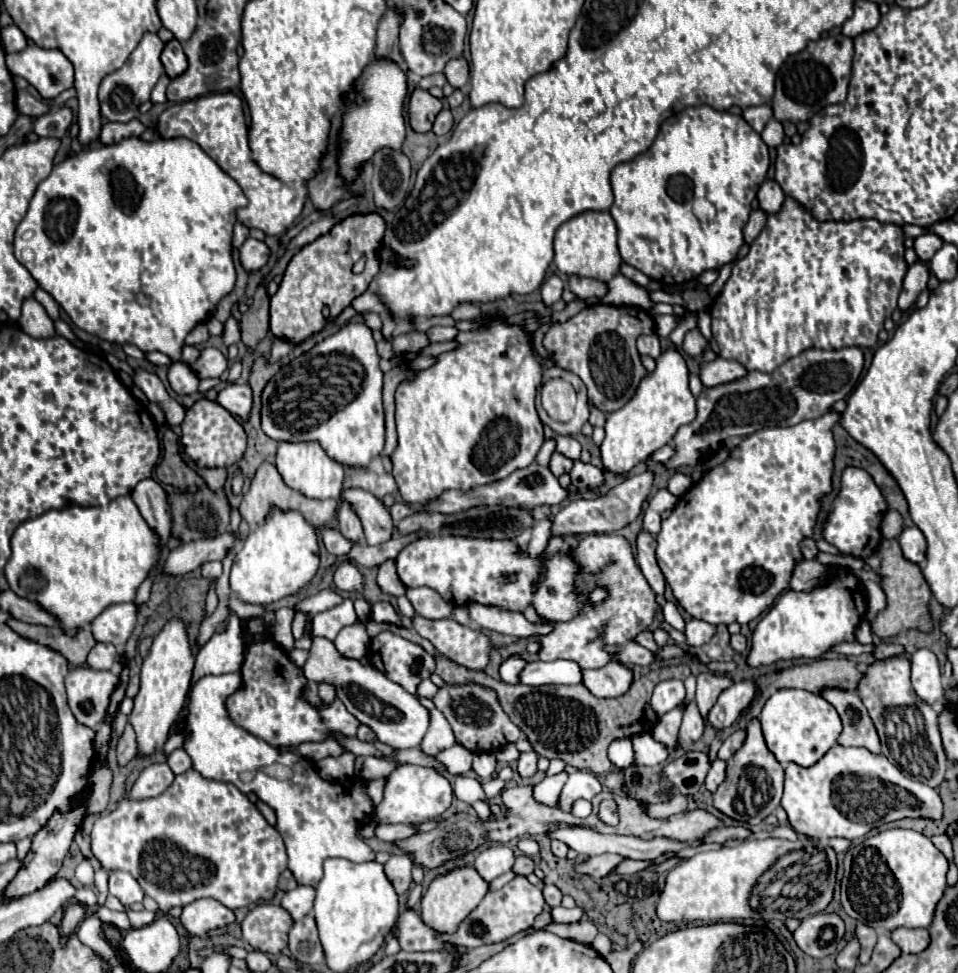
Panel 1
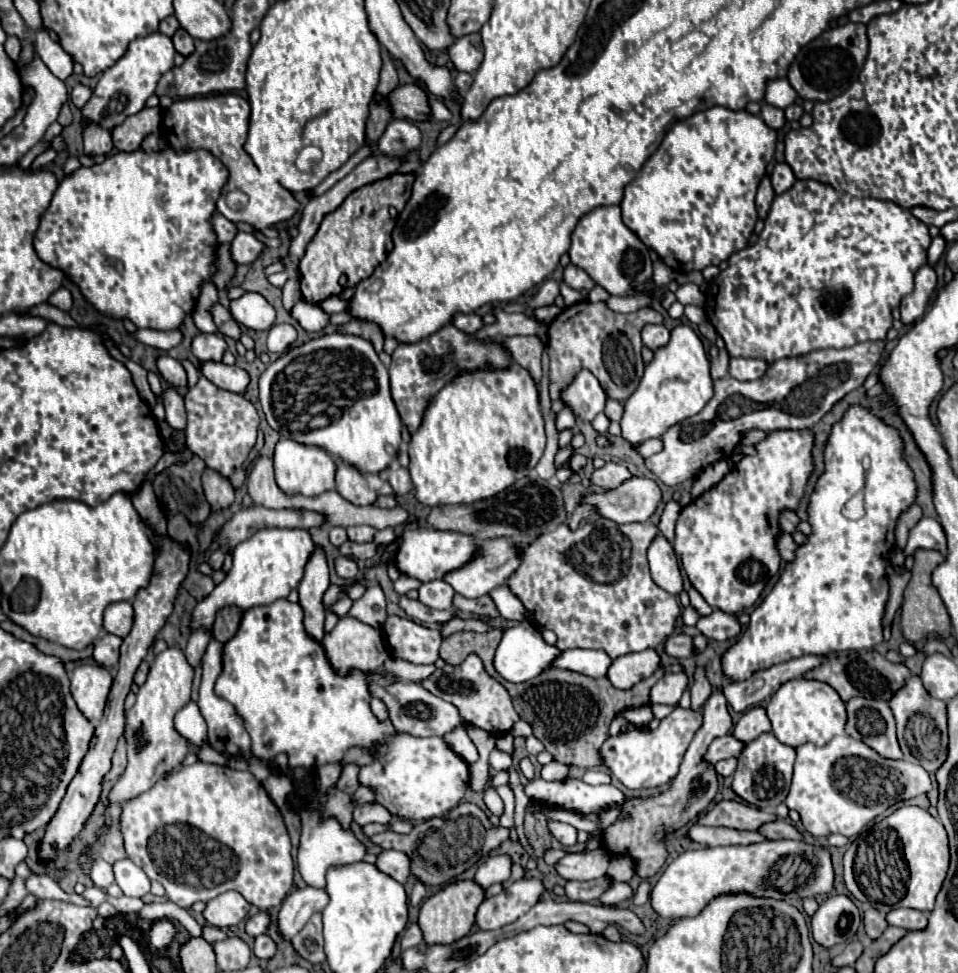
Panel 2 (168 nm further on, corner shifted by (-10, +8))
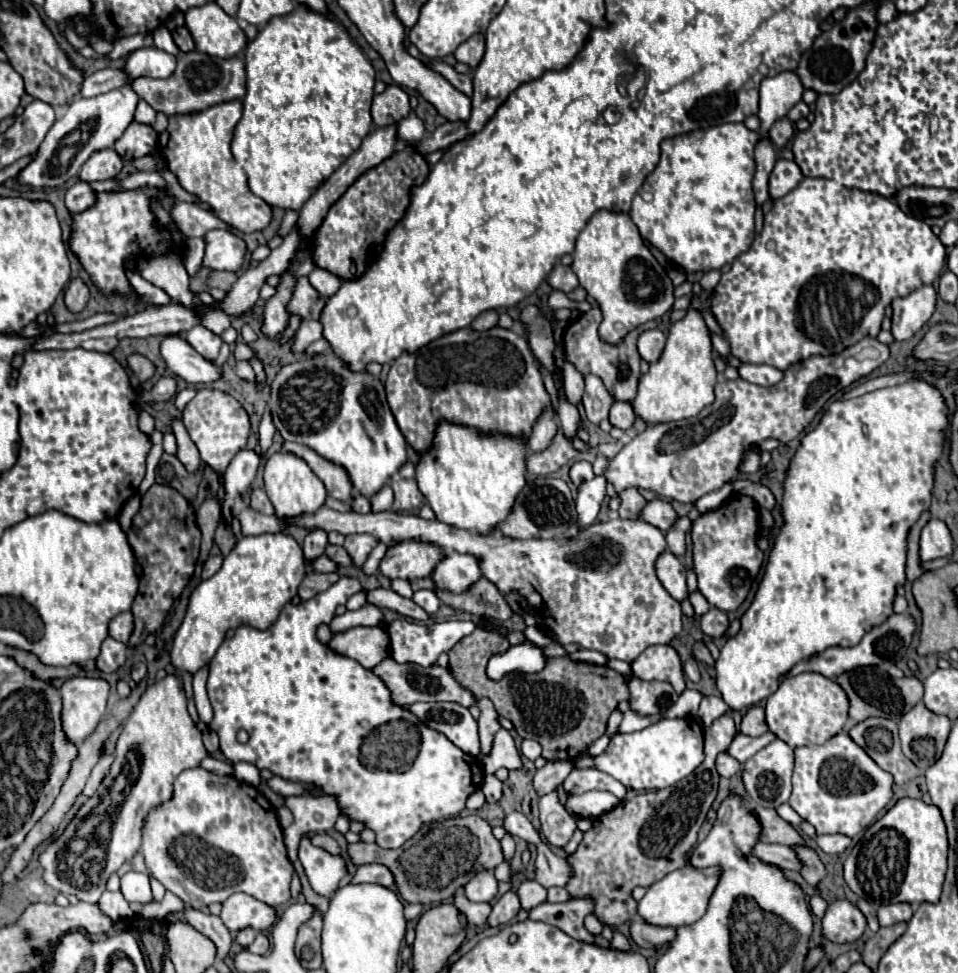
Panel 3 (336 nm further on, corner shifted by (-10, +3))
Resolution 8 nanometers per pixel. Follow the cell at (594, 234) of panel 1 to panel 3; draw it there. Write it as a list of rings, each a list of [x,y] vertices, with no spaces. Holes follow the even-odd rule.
[[[599,210],[587,222],[577,238],[573,252],[573,272],[579,284],[595,298],[603,312],[603,322],[599,324],[599,336],[607,344],[619,344],[637,326],[661,318],[673,308],[675,294],[671,278],[665,268],[653,258],[637,226],[627,214],[615,214]]]

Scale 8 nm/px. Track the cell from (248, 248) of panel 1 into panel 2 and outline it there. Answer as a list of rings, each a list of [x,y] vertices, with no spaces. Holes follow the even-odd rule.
[[[239,231],[235,235],[233,245],[231,245],[233,259],[237,263],[253,263],[261,255],[263,249],[265,249],[265,245],[253,233],[243,233],[243,231]]]

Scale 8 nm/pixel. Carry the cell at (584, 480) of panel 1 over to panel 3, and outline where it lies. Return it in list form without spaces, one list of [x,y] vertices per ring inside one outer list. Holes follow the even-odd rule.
[[[625,490],[619,494],[621,498],[621,508],[619,508],[619,516],[625,518],[625,520],[637,520],[641,518],[641,510],[645,508],[647,500],[639,494],[639,490]]]

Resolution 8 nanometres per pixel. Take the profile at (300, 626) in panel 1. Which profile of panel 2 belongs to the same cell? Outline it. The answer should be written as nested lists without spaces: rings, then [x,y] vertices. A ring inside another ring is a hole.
[[[317,547],[317,553],[309,559],[305,567],[305,577],[299,585],[299,603],[303,605],[305,629],[315,639],[323,639],[323,621],[325,621],[325,607],[323,607],[323,593],[329,587],[329,569],[323,551]]]

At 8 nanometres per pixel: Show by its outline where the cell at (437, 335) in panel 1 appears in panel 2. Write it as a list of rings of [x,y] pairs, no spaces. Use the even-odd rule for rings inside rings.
[[[457,313],[455,317],[453,317],[453,321],[451,321],[457,329],[461,329],[463,333],[475,333],[475,331],[479,331],[481,327],[483,327],[483,321],[481,321],[481,317],[479,315],[475,315],[475,313],[469,313],[469,315],[463,315],[463,313]]]

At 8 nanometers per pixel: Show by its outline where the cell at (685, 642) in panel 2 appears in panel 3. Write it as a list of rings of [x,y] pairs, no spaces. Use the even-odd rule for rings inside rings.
[[[697,642],[697,644],[693,646],[693,654],[695,654],[695,658],[697,658],[699,662],[705,662],[707,666],[713,666],[713,664],[715,664],[715,660],[711,658],[711,652],[707,650],[707,646],[705,646],[703,642]]]

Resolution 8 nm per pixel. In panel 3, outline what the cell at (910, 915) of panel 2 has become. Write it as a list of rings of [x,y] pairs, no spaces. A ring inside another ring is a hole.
[[[907,902],[901,904],[887,904],[879,908],[879,924],[881,926],[891,926],[897,922],[907,922],[913,916],[913,906]]]

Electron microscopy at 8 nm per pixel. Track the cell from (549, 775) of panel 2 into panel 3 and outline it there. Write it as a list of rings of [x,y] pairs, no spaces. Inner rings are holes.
[[[551,792],[539,802],[541,812],[541,834],[551,846],[563,848],[575,832],[575,816],[569,814],[563,804],[559,804],[557,792]]]

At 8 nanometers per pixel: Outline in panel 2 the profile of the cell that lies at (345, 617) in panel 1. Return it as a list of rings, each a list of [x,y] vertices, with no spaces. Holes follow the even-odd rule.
[[[343,597],[343,599],[337,599],[329,609],[337,615],[337,617],[345,617],[347,613],[349,613],[349,609],[351,609],[353,605],[353,601],[349,599],[349,597]]]

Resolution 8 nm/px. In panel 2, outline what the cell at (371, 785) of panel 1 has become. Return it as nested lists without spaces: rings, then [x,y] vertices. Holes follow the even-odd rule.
[[[359,785],[353,797],[355,797],[355,801],[357,801],[357,803],[371,803],[371,801],[375,801],[375,791],[373,791],[371,787]]]

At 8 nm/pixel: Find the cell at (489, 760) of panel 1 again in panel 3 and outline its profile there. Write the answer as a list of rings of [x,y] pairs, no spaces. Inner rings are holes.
[[[487,774],[487,776],[485,776],[481,790],[483,790],[485,800],[487,800],[489,804],[495,804],[495,802],[501,800],[501,794],[503,794],[503,792],[501,792],[501,782],[499,782],[493,774]]]

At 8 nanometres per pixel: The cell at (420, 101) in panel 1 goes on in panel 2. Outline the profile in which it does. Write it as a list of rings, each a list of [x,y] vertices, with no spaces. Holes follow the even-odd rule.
[[[417,83],[399,85],[391,97],[389,103],[393,107],[393,115],[399,119],[411,119],[411,121],[429,121],[431,119],[431,105],[425,89],[421,89]]]

